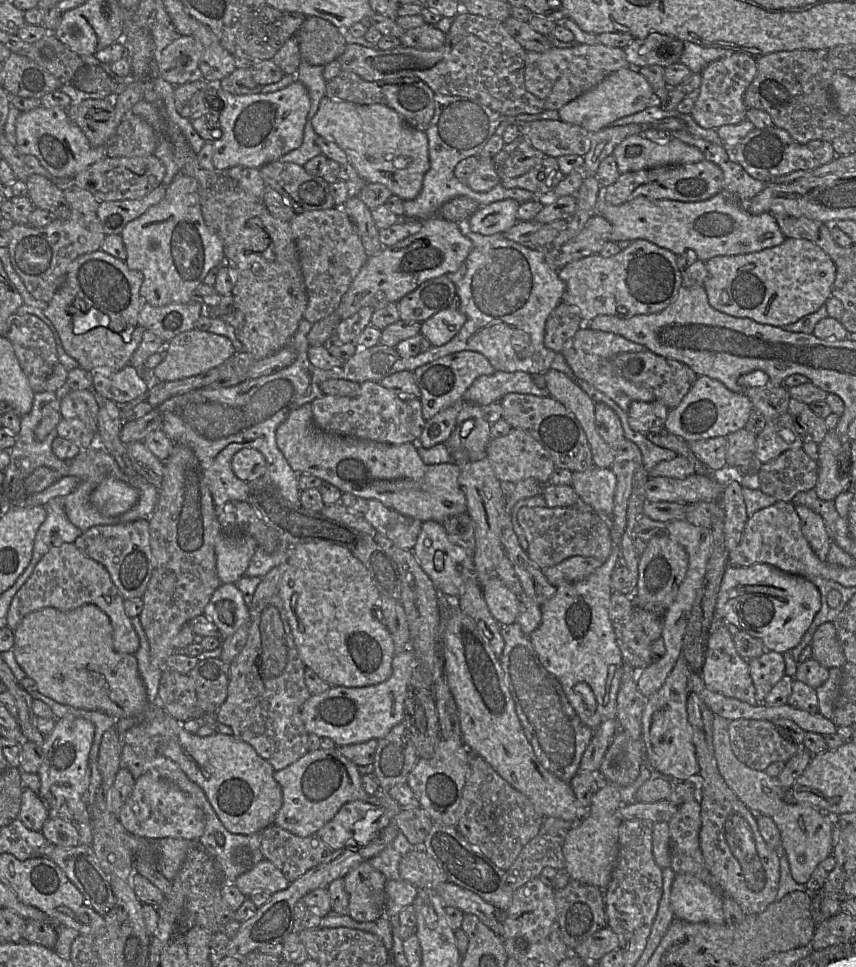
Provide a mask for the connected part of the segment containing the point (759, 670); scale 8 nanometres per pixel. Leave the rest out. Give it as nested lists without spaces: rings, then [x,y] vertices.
[[[766,651],[757,658],[747,659],[757,698],[763,701],[772,688],[784,677],[785,661],[782,654]]]

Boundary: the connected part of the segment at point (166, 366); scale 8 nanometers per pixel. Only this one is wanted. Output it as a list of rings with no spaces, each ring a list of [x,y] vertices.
[[[198,329],[178,334],[165,345],[165,351],[165,359],[151,370],[160,382],[182,380],[205,373],[221,366],[236,353],[228,337]]]

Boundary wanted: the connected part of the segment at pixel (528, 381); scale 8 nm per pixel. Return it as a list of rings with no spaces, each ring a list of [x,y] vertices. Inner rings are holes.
[[[523,371],[501,372],[477,377],[463,400],[482,407],[494,402],[500,402],[507,394],[531,394],[534,396],[549,396],[546,388],[539,387],[534,376]]]

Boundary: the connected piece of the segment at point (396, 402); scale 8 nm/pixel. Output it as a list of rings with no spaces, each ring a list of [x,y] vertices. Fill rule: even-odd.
[[[373,381],[362,382],[356,397],[324,395],[310,404],[314,422],[322,431],[390,445],[416,444],[427,422],[420,399],[404,400]]]

